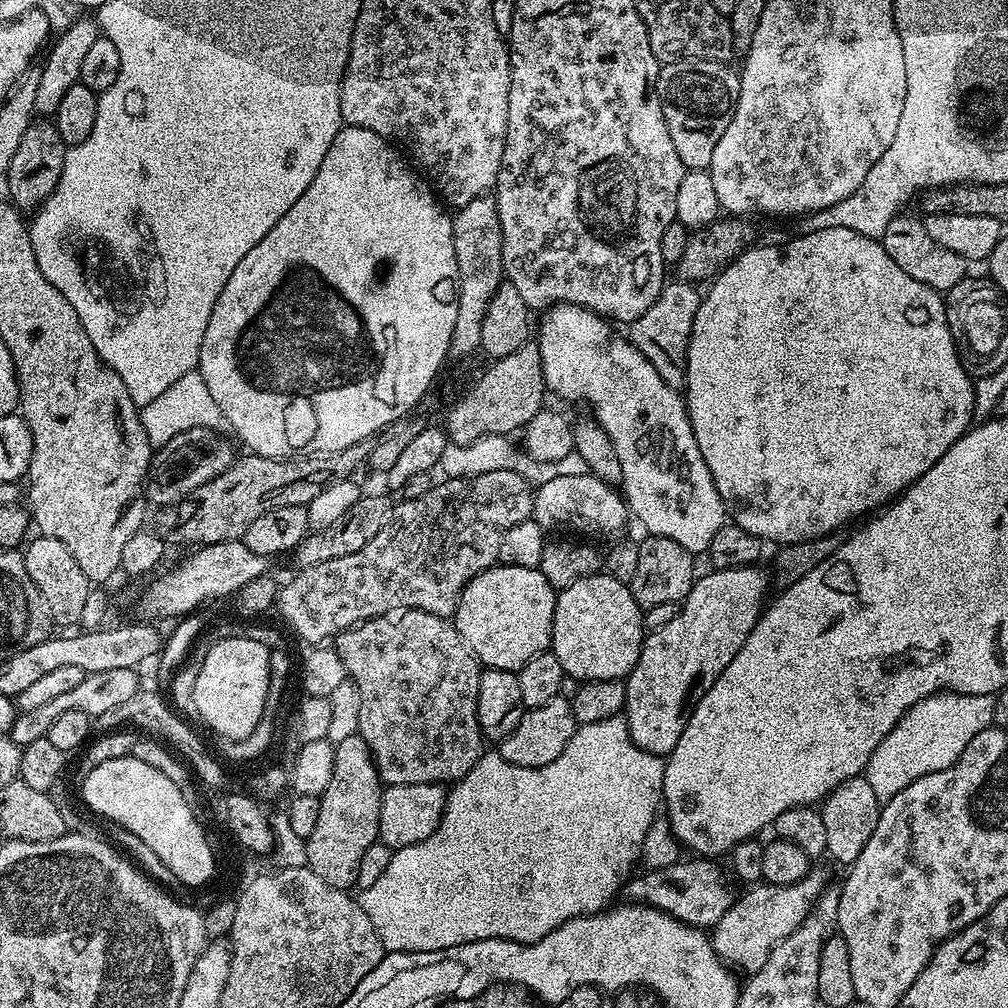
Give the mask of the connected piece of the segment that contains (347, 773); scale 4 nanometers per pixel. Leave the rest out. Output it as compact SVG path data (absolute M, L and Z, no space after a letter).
M355 734L345 738L334 747L333 774L330 775L326 790L319 796L317 825L306 839L307 867L318 874L322 882L348 890L357 883L356 875L363 852L378 840L382 781L361 736Z

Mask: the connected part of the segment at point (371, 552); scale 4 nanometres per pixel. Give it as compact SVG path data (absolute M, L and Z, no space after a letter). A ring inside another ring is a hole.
M514 470L441 479L420 498L401 499L386 526L362 550L299 569L293 580L284 580L275 607L312 646L387 612L413 608L455 617L464 587L499 561L502 534L531 517L533 495L533 485Z

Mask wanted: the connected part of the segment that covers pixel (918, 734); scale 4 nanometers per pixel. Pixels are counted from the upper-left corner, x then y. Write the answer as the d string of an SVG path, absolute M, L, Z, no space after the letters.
M943 691L922 698L910 706L894 730L878 742L878 748L870 754L862 775L868 779L881 802L894 798L894 794L898 794L898 790L906 790L910 782L954 766L962 750L974 742L974 734L982 734L982 730L993 727L995 714L996 701L992 696Z

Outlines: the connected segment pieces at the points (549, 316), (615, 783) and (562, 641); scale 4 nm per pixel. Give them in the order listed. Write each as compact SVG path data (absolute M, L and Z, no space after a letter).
M554 304L543 313L543 316L544 321L541 324L539 321L538 324L538 336L540 332L538 347L540 357L542 358L542 374L544 375L545 389L551 395L553 392L554 395L561 396L564 400L577 400L578 403L589 404L593 408L591 411L594 413L594 418L602 426L602 430L606 430L606 434L614 442L614 450L618 450L618 462L622 465L622 478L624 479L622 495L628 505L629 513L638 523L645 524L648 527L647 531L651 535L668 536L670 542L678 542L678 546L682 546L693 554L699 554L699 552L700 554L707 553L710 542L714 538L714 534L718 534L722 523L722 517L720 517L720 512L722 516L722 505L714 478L702 458L702 450L698 450L698 442L694 438L694 430L690 426L685 397L677 389L670 387L666 382L662 382L662 374L658 374L658 370L654 370L654 366L650 366L648 359L633 346L631 339L627 335L619 336L615 332L617 329L609 321L605 320L603 316L599 316L597 312L591 312L588 308L574 306L573 304Z
M623 715L614 718L606 718L602 722L590 722L589 724L581 724L577 727L574 738L570 738L570 742L566 742L566 750L562 750L562 754L558 754L558 758L554 758L554 762L550 762L546 766L538 766L537 768L523 768L522 766L514 766L510 762L506 762L506 758L500 756L499 751L488 750L484 755L478 758L478 762L474 762L474 766L461 780L455 781L454 787L448 792L448 803L444 806L444 817L438 822L438 826L434 830L434 834L430 834L430 838L426 838L422 842L418 842L414 846L406 846L405 848L395 849L390 858L389 865L386 870L375 880L374 886L361 891L358 899L362 910L366 914L366 918L370 918L370 926L374 926L374 930L378 934L378 938L384 944L388 952L437 952L438 950L446 950L453 948L459 944L469 944L470 942L478 942L479 940L513 940L519 944L536 944L542 938L546 938L546 934L550 934L558 926L562 926L567 920L573 920L579 916L591 916L594 912L607 909L609 905L617 899L616 891L625 887L626 881L633 875L634 869L638 861L641 859L640 851L645 841L646 830L650 829L651 823L656 820L658 813L662 808L662 797L664 794L664 762L665 757L655 756L646 750L642 750L638 745L632 742L630 738L630 730L628 729L628 721Z
M597 574L578 578L578 582L559 589L552 619L550 650L556 655L558 662L562 662L565 677L572 679L573 676L576 682L624 680L638 662L645 635L644 612L640 603L634 598L631 587L618 582L613 576Z

